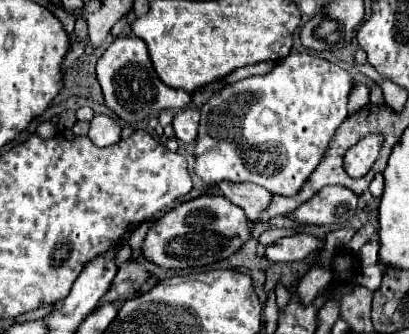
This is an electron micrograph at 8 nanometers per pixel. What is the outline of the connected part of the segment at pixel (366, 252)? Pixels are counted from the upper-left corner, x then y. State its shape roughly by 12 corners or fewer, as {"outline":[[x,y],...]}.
{"outline":[[377,241],[365,243],[357,253],[361,265],[377,263]]}

